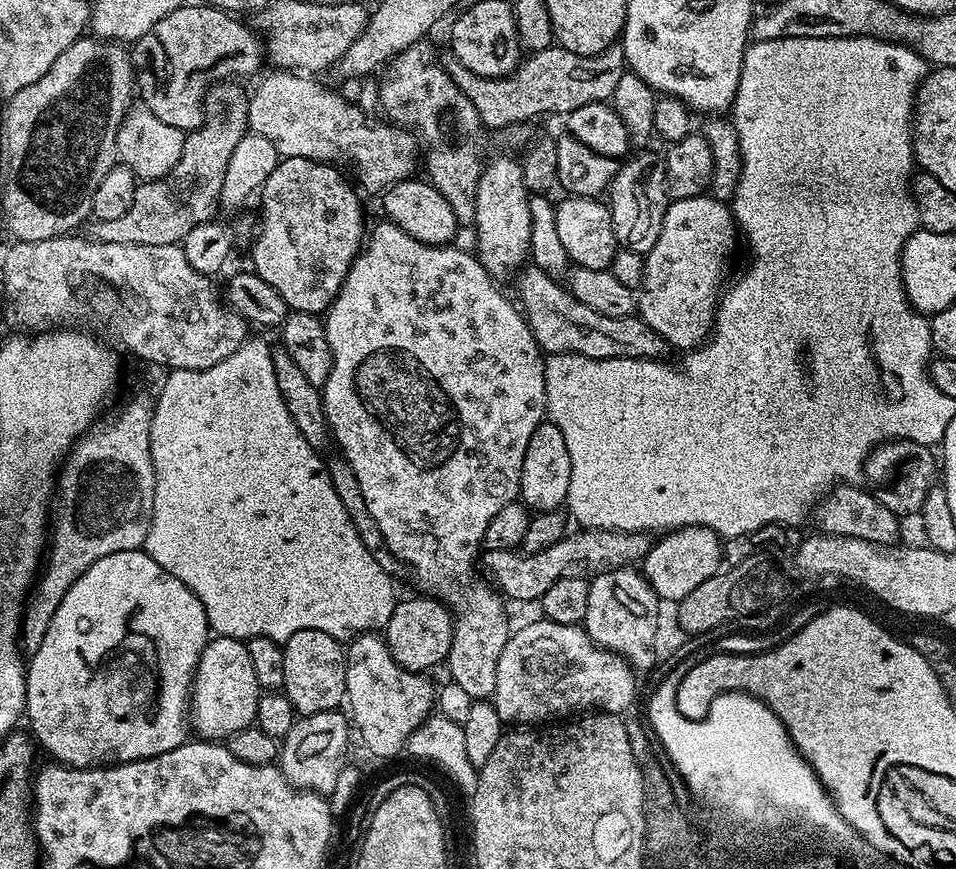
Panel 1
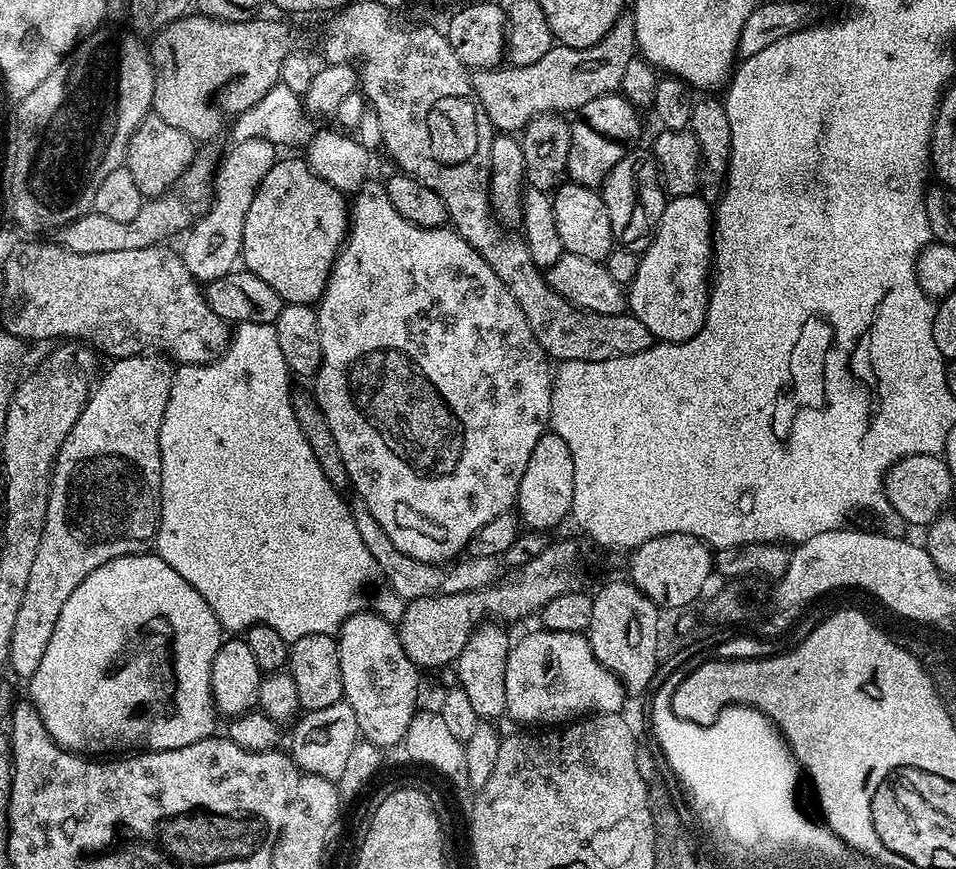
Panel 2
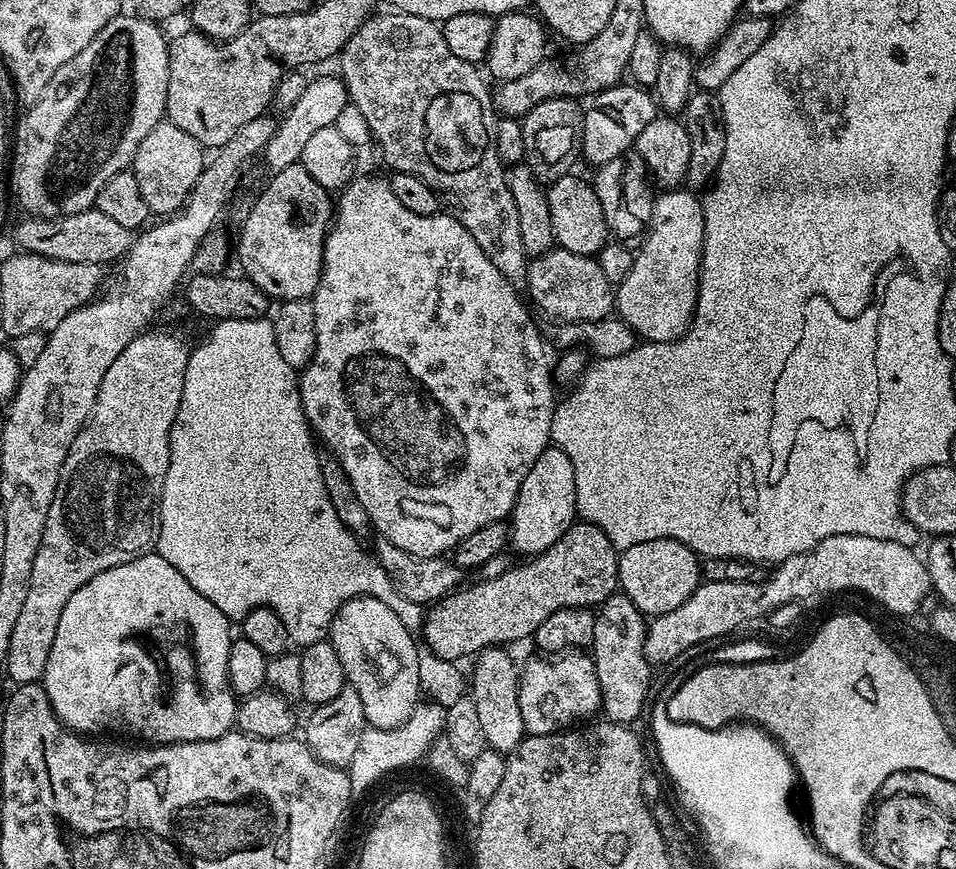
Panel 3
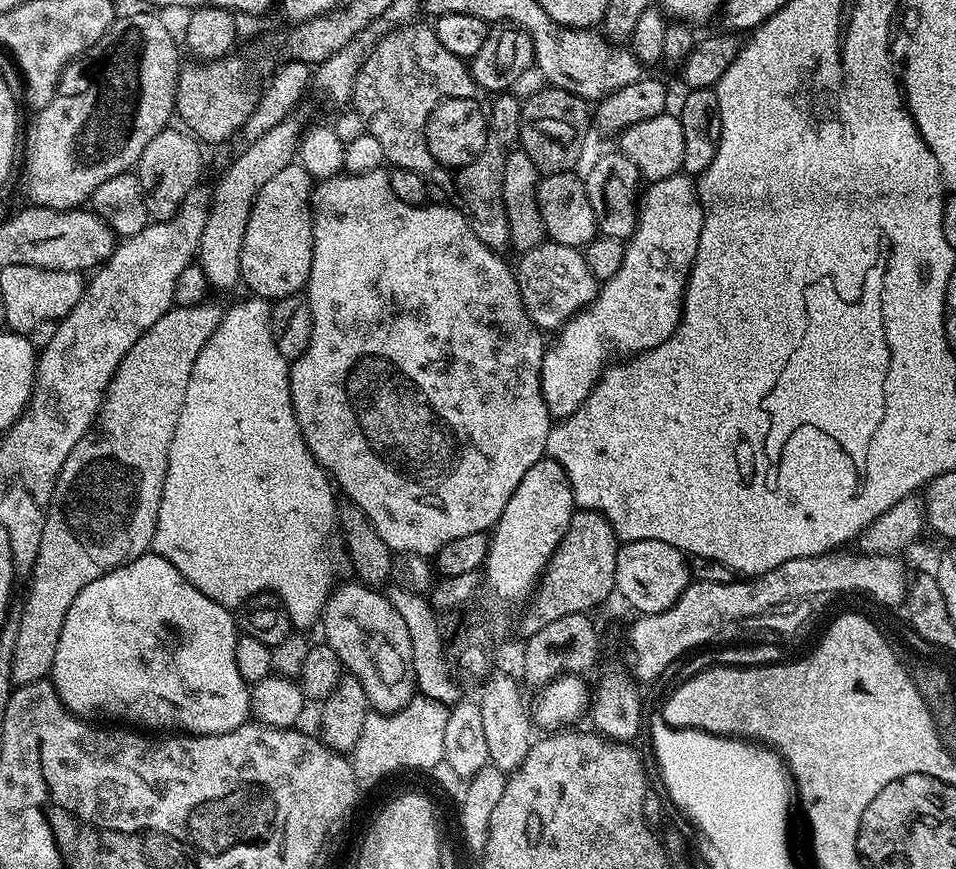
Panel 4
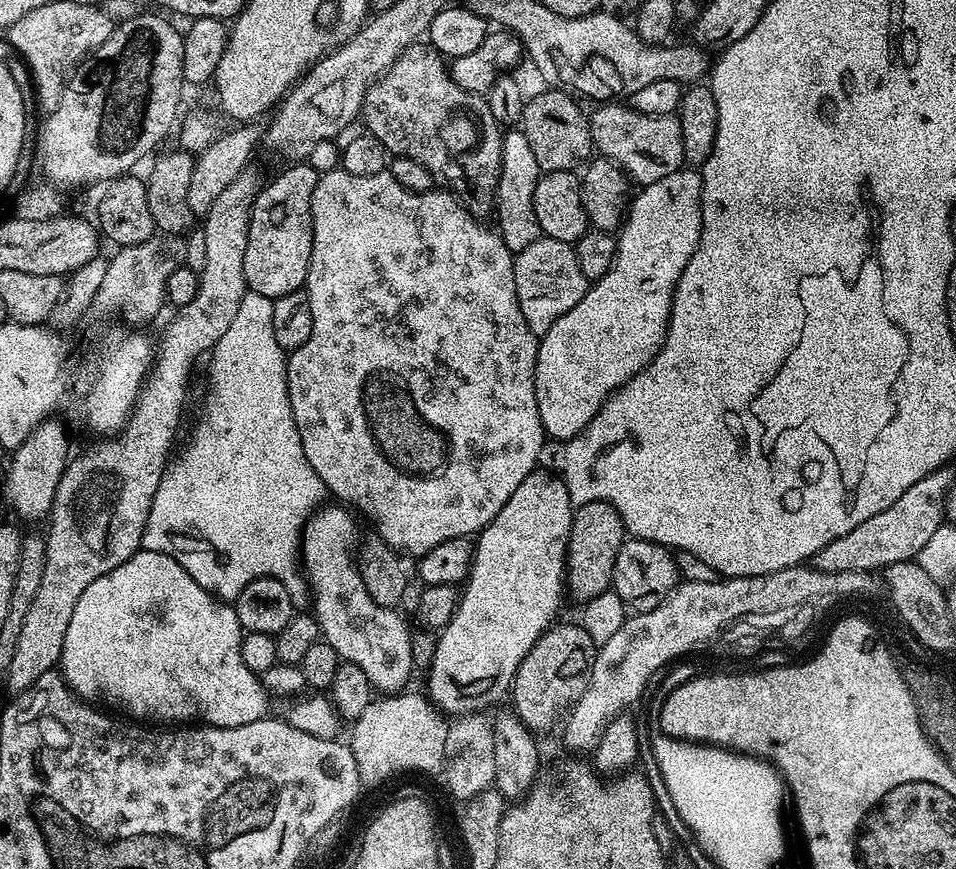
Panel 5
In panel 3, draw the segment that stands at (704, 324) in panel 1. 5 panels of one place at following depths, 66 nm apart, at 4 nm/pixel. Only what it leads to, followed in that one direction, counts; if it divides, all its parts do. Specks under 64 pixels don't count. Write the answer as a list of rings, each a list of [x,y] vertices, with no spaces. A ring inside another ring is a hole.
[[[692,190],[661,191],[652,205],[652,221],[648,223],[643,240],[644,245],[635,249],[630,274],[615,285],[615,311],[619,319],[636,331],[641,341],[677,340],[687,332],[692,317],[696,315],[704,245],[704,206],[701,197]]]

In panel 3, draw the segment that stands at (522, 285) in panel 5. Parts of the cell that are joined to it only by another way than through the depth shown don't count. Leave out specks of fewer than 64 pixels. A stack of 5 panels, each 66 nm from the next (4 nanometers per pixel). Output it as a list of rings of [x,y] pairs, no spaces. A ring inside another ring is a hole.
[[[554,246],[549,252],[529,259],[527,299],[537,304],[542,311],[556,322],[579,322],[582,320],[607,320],[616,307],[614,285],[602,274],[599,259]]]

